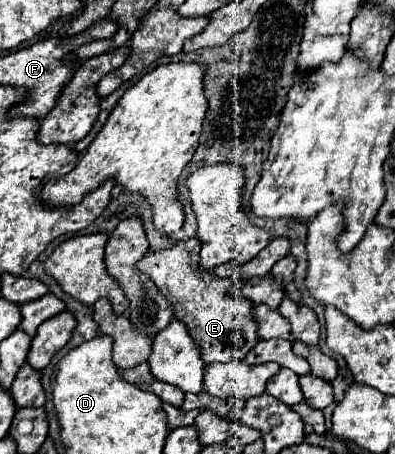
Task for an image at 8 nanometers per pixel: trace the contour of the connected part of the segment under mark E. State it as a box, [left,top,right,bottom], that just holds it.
[137,238,259,366]

